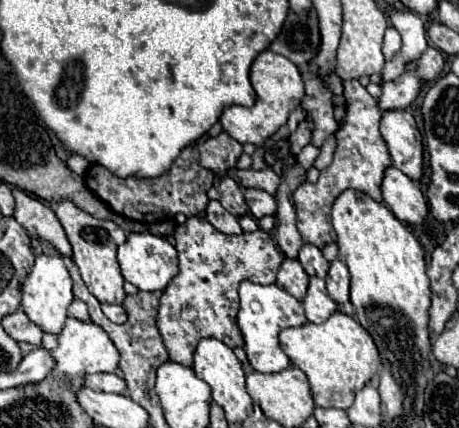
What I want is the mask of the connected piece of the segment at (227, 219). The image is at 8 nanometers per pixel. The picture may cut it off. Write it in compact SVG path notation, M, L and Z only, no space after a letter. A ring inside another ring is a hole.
M210 200L206 206L206 220L222 234L242 234L238 218L222 208L218 200Z

